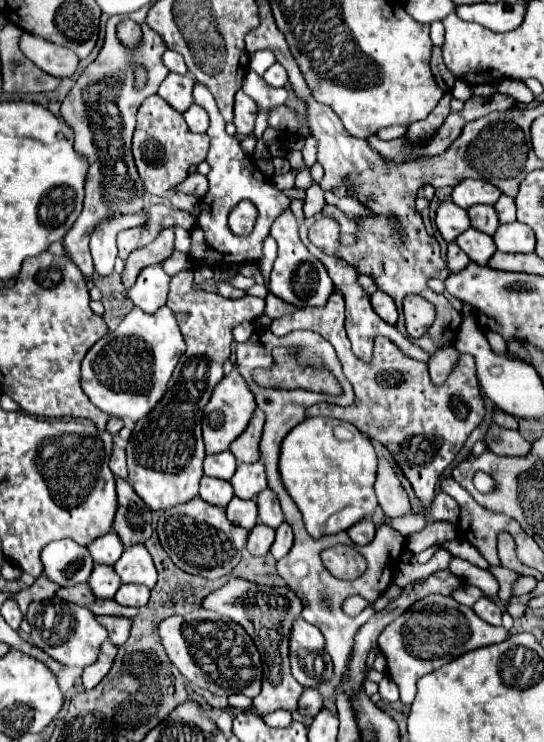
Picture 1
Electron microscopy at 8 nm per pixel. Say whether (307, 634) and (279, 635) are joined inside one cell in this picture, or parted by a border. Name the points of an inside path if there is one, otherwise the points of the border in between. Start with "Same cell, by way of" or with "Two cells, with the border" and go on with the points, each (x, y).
Two cells, with the border (301, 616), (295, 621), (294, 627), (291, 631), (289, 659), (293, 677), (296, 679), (296, 682), (299, 682), (300, 686), (303, 686), (304, 688)

